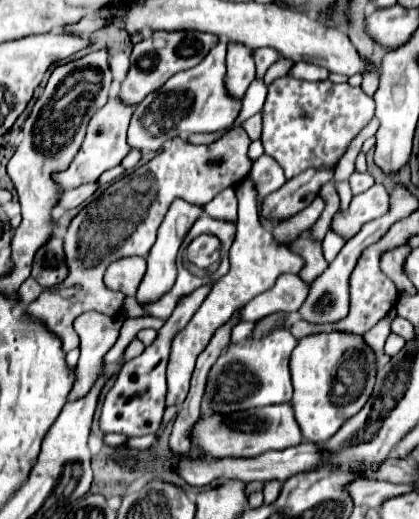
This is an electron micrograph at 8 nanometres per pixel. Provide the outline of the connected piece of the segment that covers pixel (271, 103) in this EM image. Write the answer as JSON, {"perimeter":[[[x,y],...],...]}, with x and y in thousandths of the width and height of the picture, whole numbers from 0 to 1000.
{"perimeter":[[[692,143],[659,150],[640,166],[625,208],[625,281],[673,324],[683,343],[702,343],[735,324],[792,324],[807,316],[835,270],[893,224],[893,193],[835,162],[711,154]]]}

